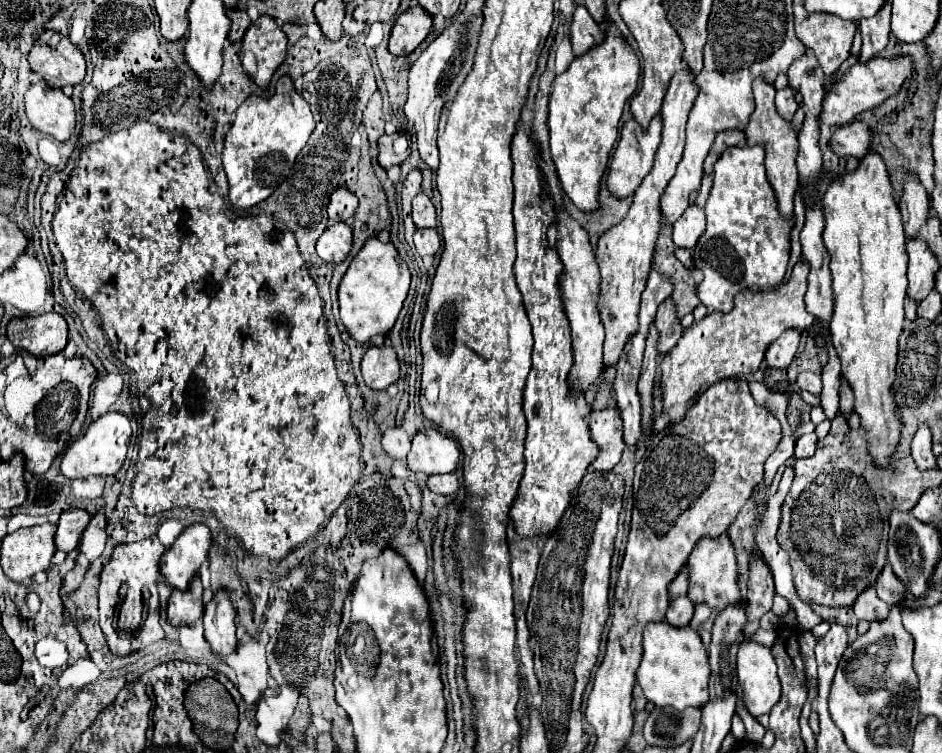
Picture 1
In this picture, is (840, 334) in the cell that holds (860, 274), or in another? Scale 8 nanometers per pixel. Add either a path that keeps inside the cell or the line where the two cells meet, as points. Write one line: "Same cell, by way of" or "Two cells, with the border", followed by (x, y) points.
Same cell, by way of (843, 304)

